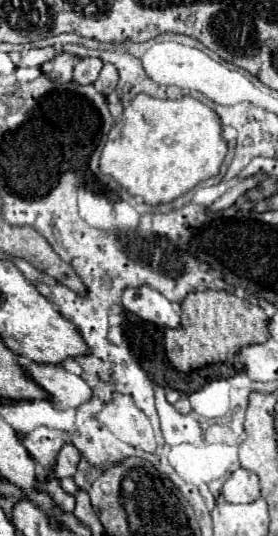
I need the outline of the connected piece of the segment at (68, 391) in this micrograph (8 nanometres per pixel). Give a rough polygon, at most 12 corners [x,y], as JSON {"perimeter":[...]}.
{"perimeter":[[62,365],[26,373],[50,393],[56,409],[78,407],[92,387]]}

